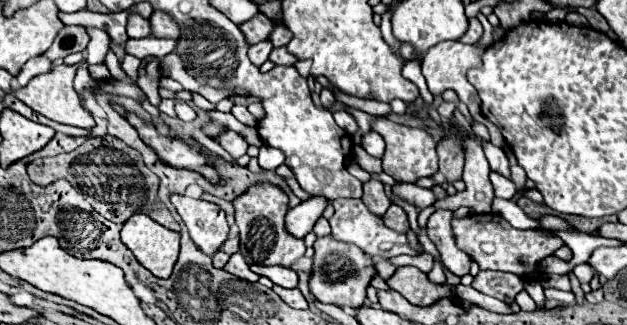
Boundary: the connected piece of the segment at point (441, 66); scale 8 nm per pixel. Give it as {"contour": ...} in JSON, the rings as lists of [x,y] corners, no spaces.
{"contour":[[[455,40],[455,42],[441,42],[441,44],[435,44],[433,48],[427,50],[421,70],[423,70],[423,76],[425,76],[425,80],[427,80],[427,86],[429,86],[429,92],[431,92],[431,94],[443,94],[443,90],[453,90],[453,92],[459,96],[459,102],[467,104],[471,118],[473,118],[475,122],[483,122],[489,129],[491,143],[502,147],[505,140],[501,132],[481,114],[479,96],[477,96],[475,88],[469,84],[469,80],[467,80],[467,76],[465,76],[469,68],[479,66],[479,56],[481,56],[481,52],[483,52],[483,50],[479,50],[475,44],[461,44],[459,40]]]}

